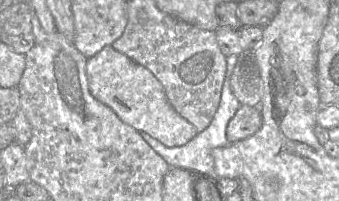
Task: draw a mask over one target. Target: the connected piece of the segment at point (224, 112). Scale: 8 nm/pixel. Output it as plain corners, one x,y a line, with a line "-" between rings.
231,55
226,58
227,68
221,93
221,100
219,107
212,119
212,122
205,130
197,133
197,135
193,139
191,139
188,143
186,143
183,146
170,148
163,145
158,140
151,137
149,134
145,132
140,132
141,137
145,140
145,142
158,155
160,155
170,167
178,167
186,169
192,173
197,173
203,176
209,176
218,182
219,177
214,169
214,159
212,157
211,151
214,148
224,147
229,143
226,137
226,128
231,118
233,118
233,116
241,106
241,103
235,97
230,86
230,77
236,65
237,59
238,56
236,55

